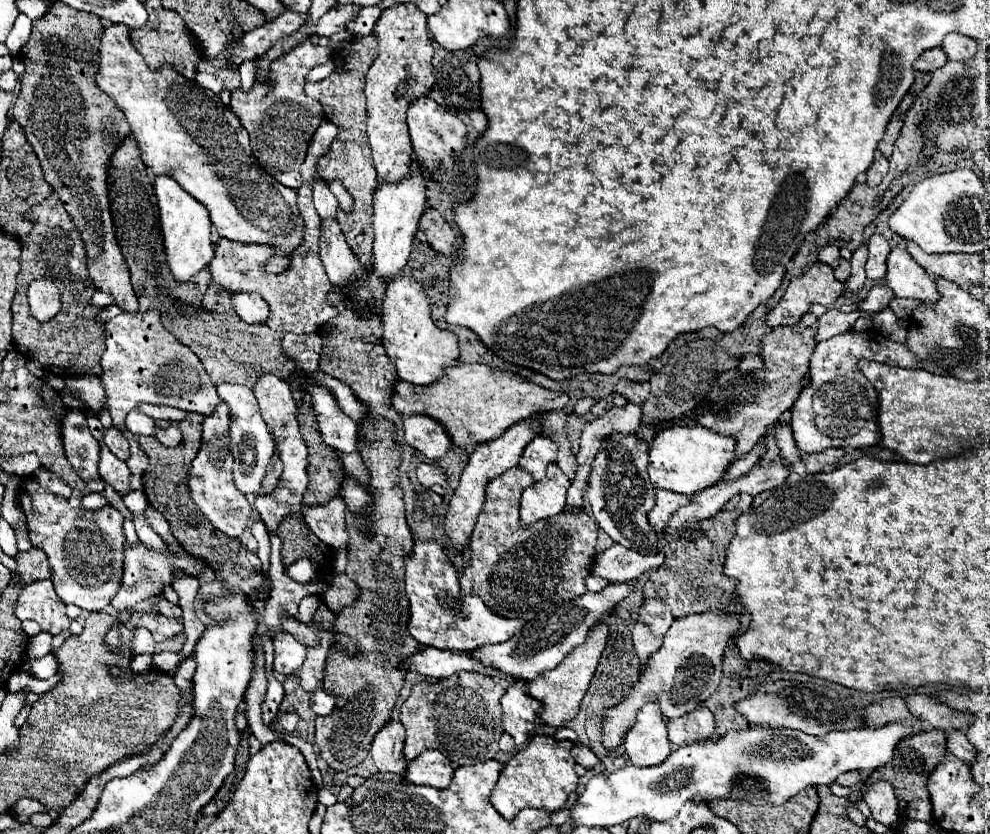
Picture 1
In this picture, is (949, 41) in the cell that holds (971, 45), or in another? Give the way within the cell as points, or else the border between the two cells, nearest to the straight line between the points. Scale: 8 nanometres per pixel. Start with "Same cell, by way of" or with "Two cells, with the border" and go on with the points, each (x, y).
Same cell, by way of (970, 43)

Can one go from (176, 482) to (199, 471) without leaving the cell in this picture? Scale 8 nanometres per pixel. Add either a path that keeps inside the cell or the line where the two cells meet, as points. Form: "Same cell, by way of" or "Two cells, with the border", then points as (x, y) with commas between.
Two cells, with the border (204, 416), (200, 450), (192, 461), (188, 473), (188, 491), (195, 506), (218, 531), (232, 539), (239, 539)

